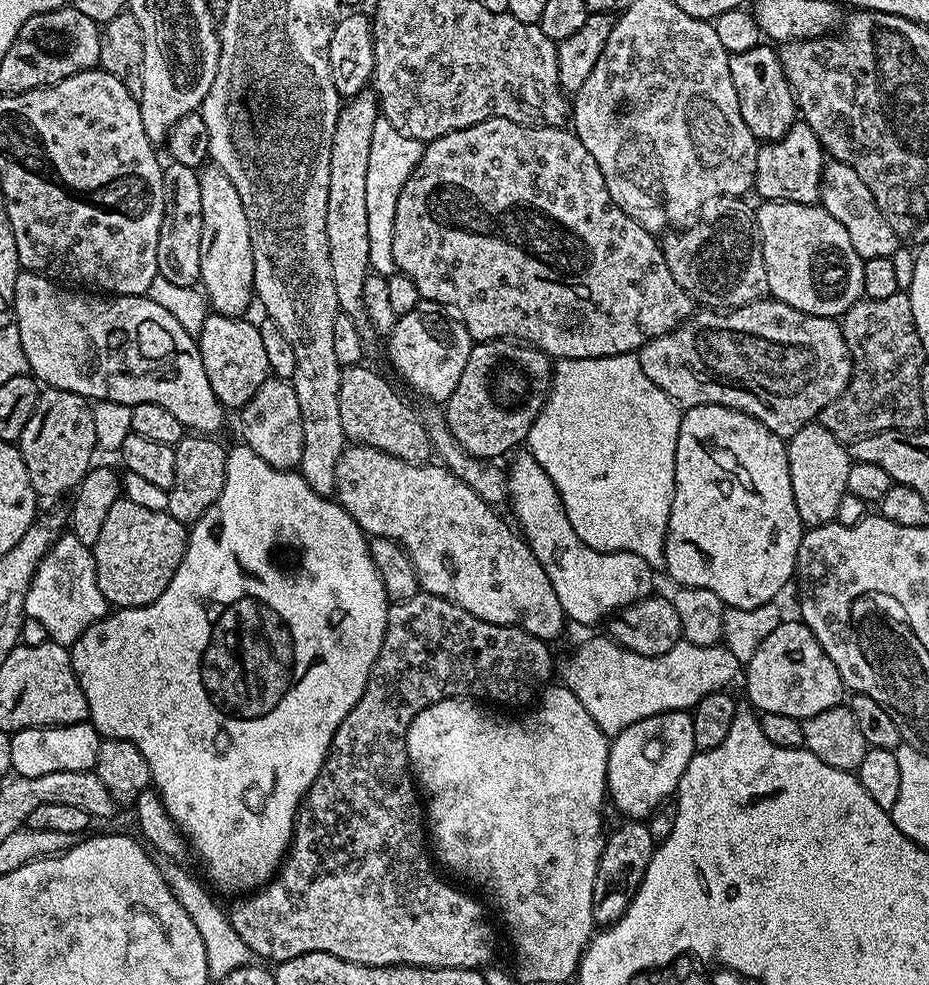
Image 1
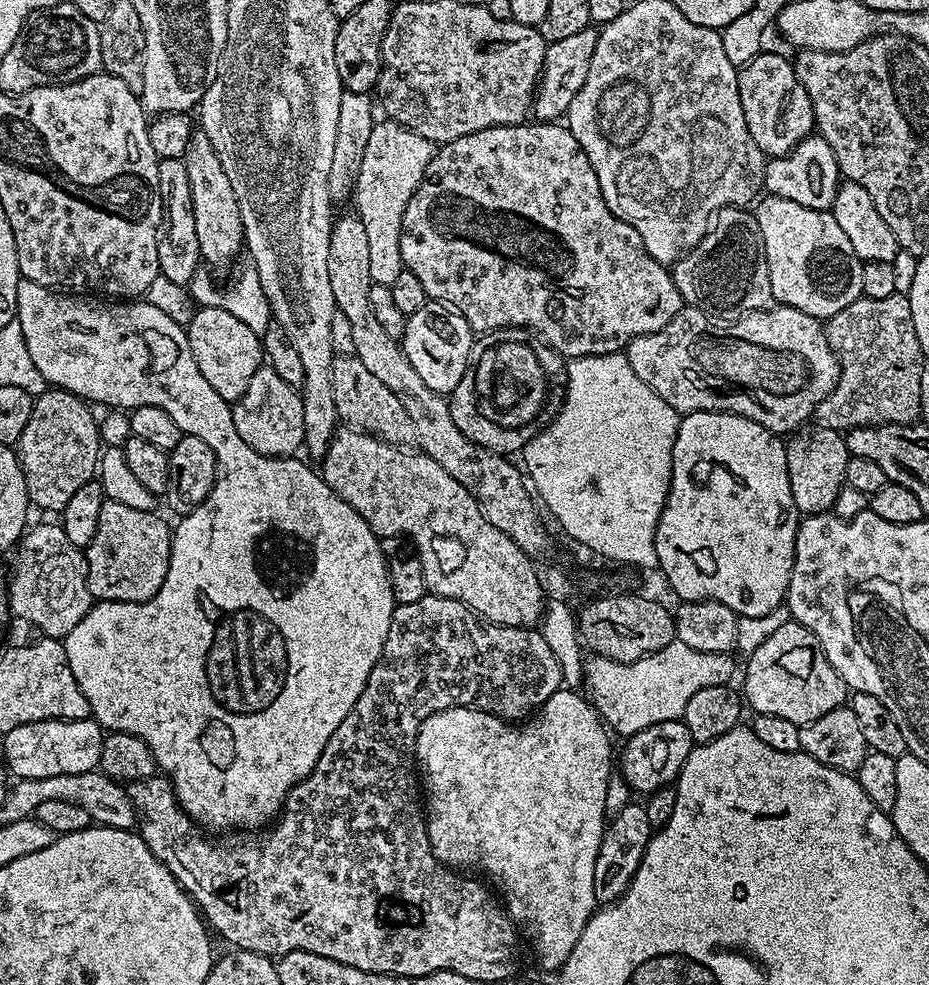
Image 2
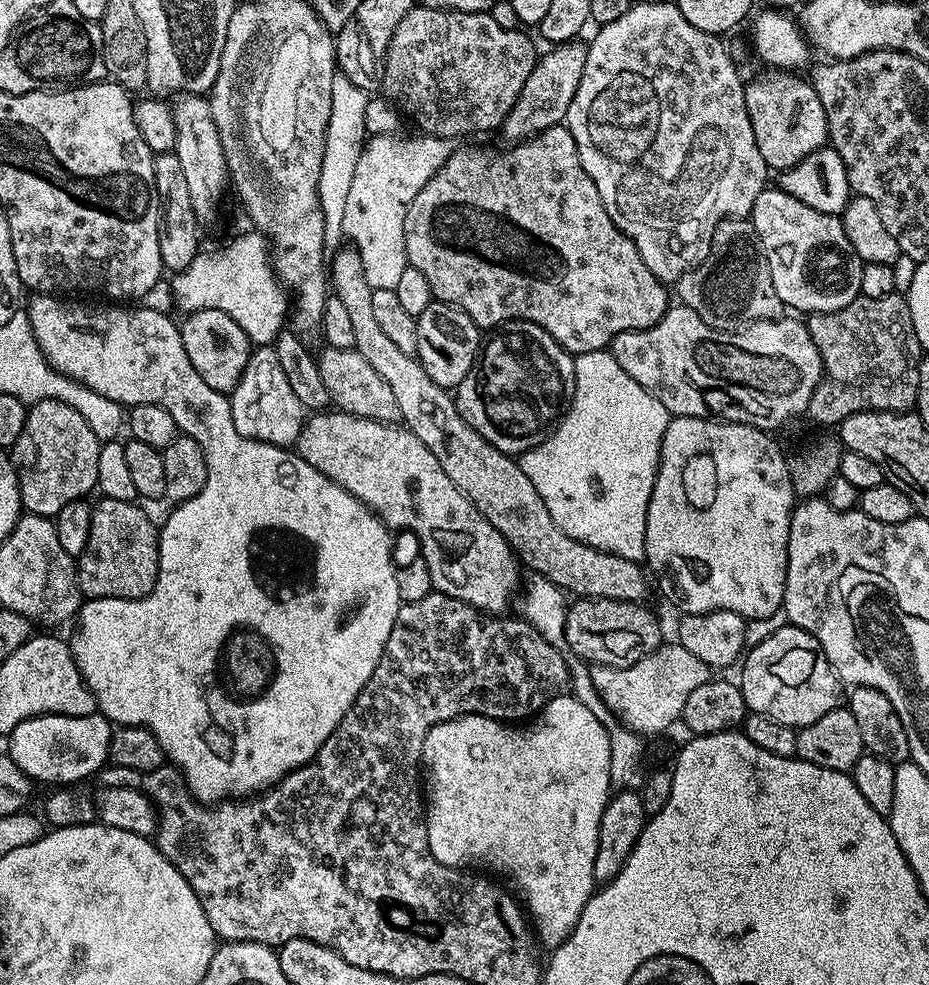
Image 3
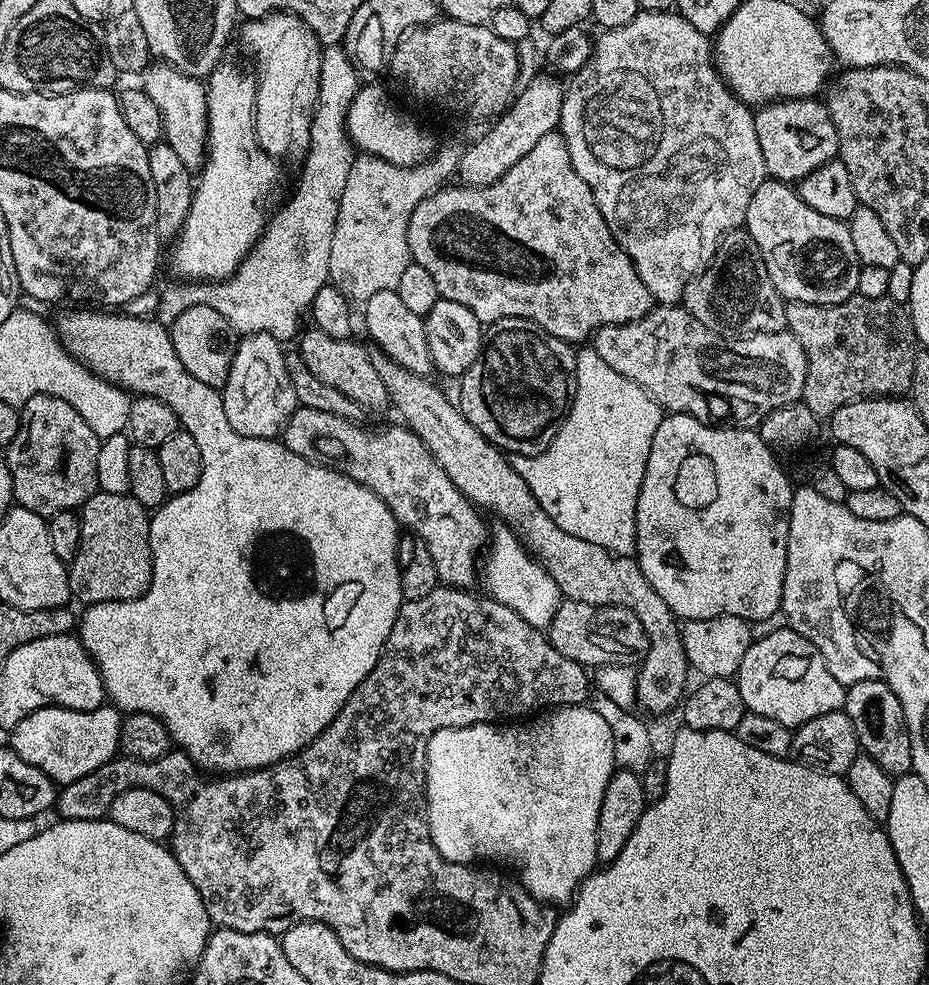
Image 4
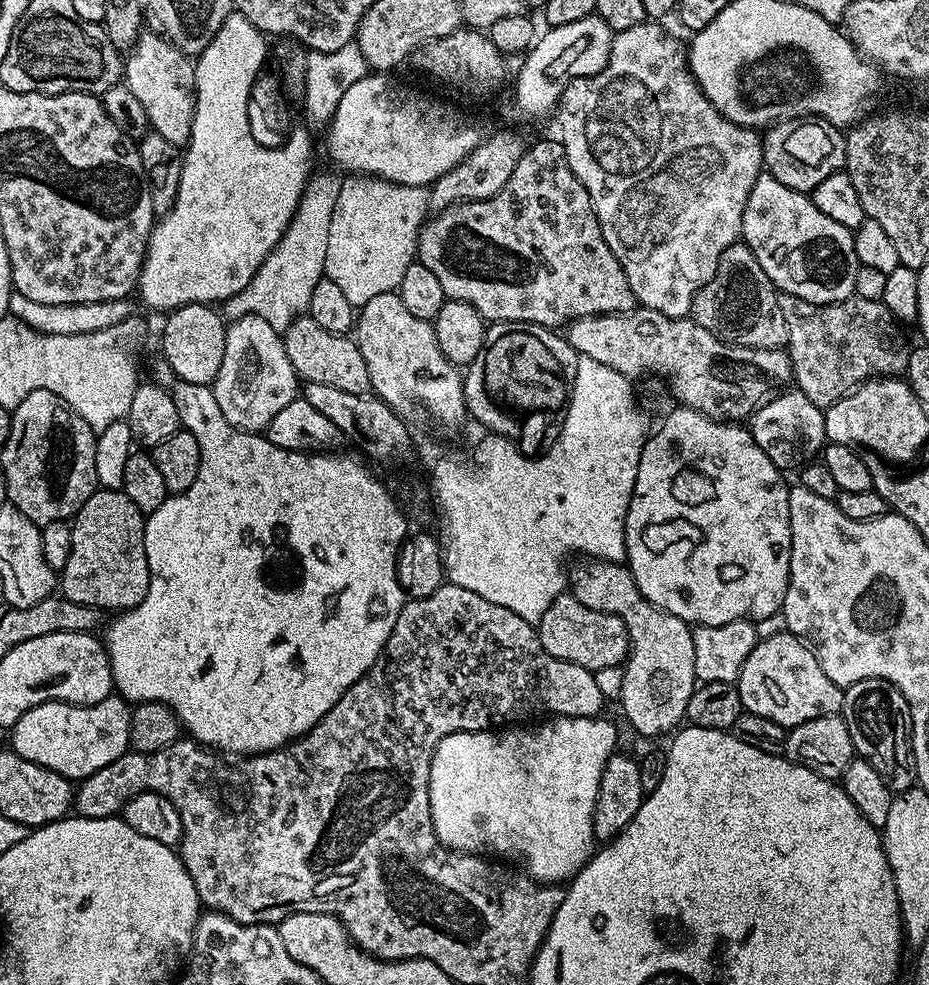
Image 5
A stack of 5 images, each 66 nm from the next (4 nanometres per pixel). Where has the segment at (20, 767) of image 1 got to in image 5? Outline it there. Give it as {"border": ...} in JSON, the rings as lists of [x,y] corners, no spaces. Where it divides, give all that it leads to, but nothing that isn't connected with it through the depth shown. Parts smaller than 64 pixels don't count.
{"border":[[[119,694],[107,696],[102,702],[85,706],[82,704],[63,704],[57,700],[46,702],[42,706],[34,706],[34,710],[26,710],[22,718],[10,730],[12,736],[11,751],[18,753],[26,762],[34,762],[54,774],[62,774],[67,780],[79,782],[90,774],[102,770],[102,766],[110,766],[124,753],[129,751],[130,718],[133,705]]]}

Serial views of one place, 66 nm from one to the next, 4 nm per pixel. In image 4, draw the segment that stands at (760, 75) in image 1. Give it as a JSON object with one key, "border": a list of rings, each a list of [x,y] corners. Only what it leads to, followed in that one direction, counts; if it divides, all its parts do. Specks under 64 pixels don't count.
{"border":[[[781,98],[757,107],[754,130],[758,130],[765,173],[774,180],[799,182],[840,154],[838,130],[830,118],[828,105],[816,98]]]}

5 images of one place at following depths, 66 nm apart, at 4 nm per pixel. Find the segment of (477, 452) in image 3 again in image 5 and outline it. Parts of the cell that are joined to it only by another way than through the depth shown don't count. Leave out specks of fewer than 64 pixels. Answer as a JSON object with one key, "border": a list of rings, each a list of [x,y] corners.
{"border":[[[595,558],[580,563],[584,564],[570,572],[571,596],[590,610],[622,618],[628,631],[628,659],[622,668],[624,677],[618,693],[625,718],[640,736],[660,736],[679,729],[688,715],[690,694],[698,686],[692,628],[641,596],[632,571],[623,563]]]}

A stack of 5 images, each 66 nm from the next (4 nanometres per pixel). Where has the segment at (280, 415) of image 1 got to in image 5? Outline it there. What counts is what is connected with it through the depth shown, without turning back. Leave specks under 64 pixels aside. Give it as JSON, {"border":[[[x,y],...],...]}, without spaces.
{"border":[[[241,316],[227,325],[226,354],[222,354],[222,367],[218,370],[218,378],[210,385],[214,398],[218,398],[218,407],[226,414],[226,422],[243,432],[263,433],[269,422],[284,409],[290,401],[298,396],[298,377],[290,358],[286,358],[286,346],[281,333],[270,326],[264,318],[257,316]]]}

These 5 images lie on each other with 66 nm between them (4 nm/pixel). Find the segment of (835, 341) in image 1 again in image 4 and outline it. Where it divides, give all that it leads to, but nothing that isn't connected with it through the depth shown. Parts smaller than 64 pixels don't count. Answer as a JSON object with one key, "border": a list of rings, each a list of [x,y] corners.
{"border":[[[656,306],[653,307],[651,312],[647,312],[645,316],[634,322],[611,324],[605,328],[598,328],[594,333],[594,347],[602,358],[602,362],[606,362],[606,366],[610,366],[610,370],[618,370],[618,374],[622,374],[622,378],[630,378],[638,386],[642,386],[645,392],[660,405],[661,409],[667,410],[669,413],[681,412],[687,416],[692,416],[695,420],[719,422],[724,426],[755,429],[763,424],[764,419],[774,410],[778,410],[787,404],[797,403],[803,397],[804,387],[806,386],[806,370],[808,369],[806,350],[793,332],[787,330],[783,332],[756,332],[753,336],[732,338],[727,342],[722,342],[720,333],[702,326],[702,322],[698,322],[698,318],[694,318],[694,314],[690,314],[683,306]]]}

